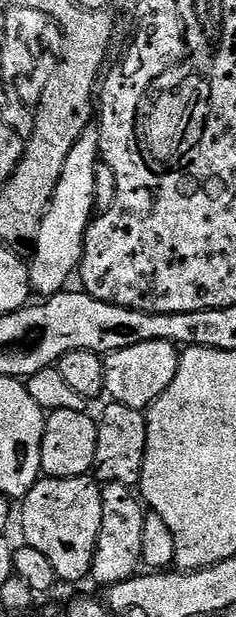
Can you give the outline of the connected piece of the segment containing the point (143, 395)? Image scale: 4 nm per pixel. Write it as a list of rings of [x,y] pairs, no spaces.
[[[142,341],[142,345],[130,345],[130,349],[111,351],[103,356],[107,398],[130,409],[144,411],[158,401],[166,389],[170,389],[170,381],[174,381],[174,373],[178,373],[180,357],[181,352],[176,344],[166,341]]]

